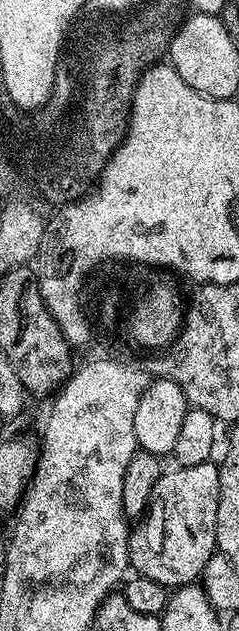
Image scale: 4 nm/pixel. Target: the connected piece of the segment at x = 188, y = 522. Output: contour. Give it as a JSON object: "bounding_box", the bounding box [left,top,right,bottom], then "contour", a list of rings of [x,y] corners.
{"bounding_box":[128,462,220,589],"contour":[[[215,462],[165,470],[154,485],[152,500],[128,537],[131,570],[150,577],[169,589],[195,584],[206,569],[206,561],[217,554],[216,522],[220,496],[220,469]]]}

